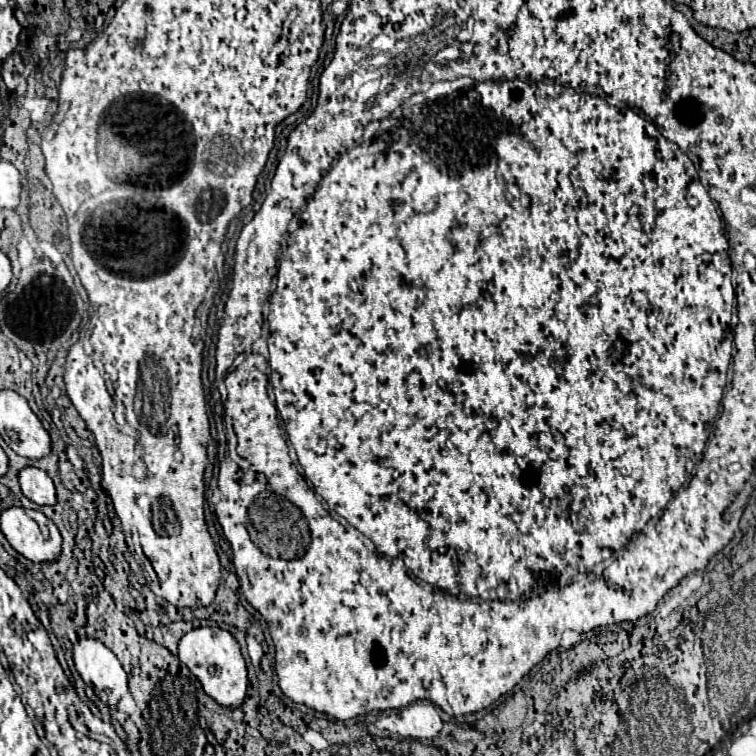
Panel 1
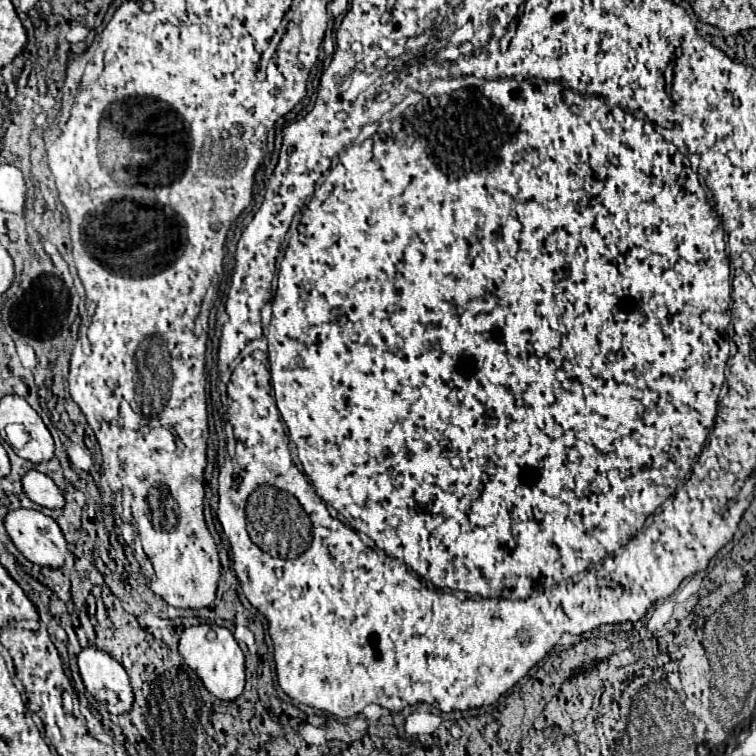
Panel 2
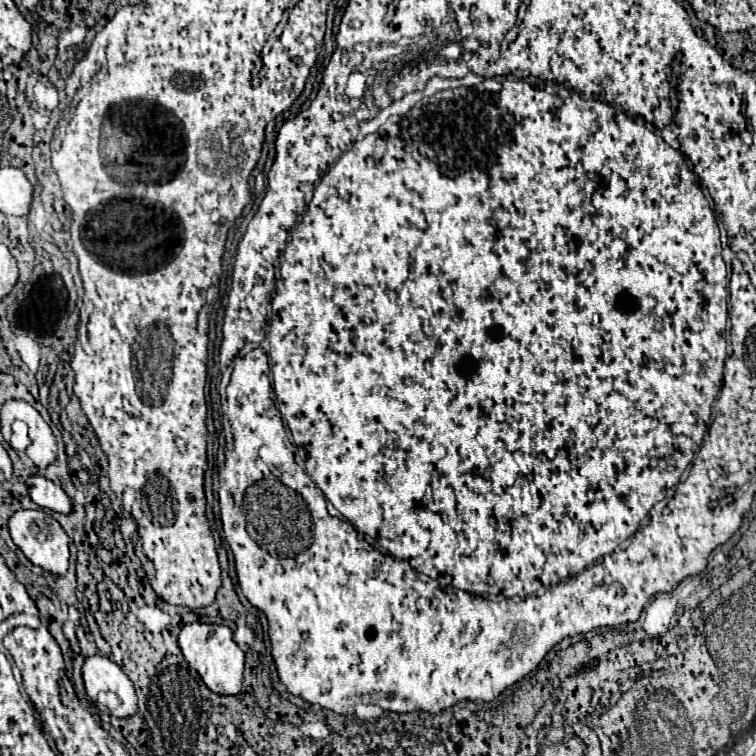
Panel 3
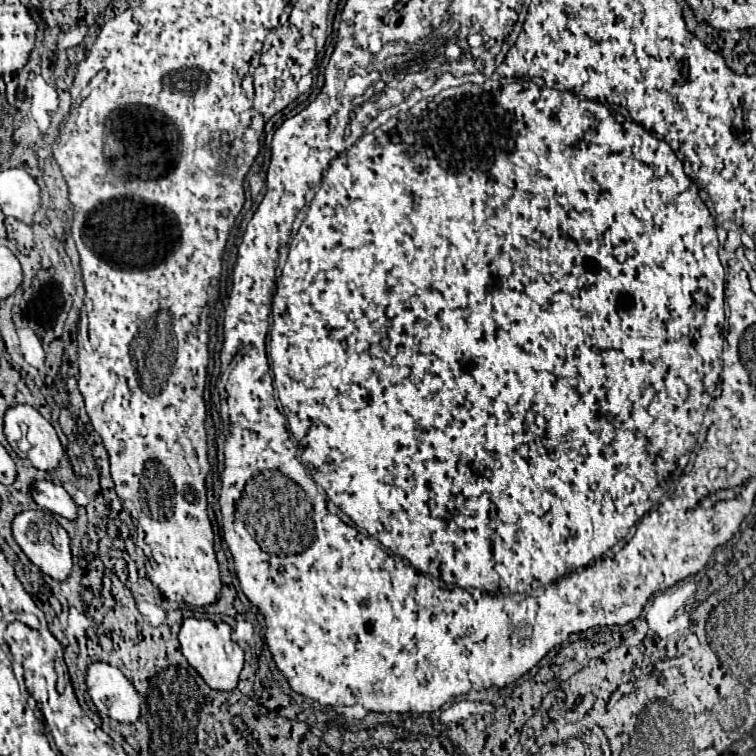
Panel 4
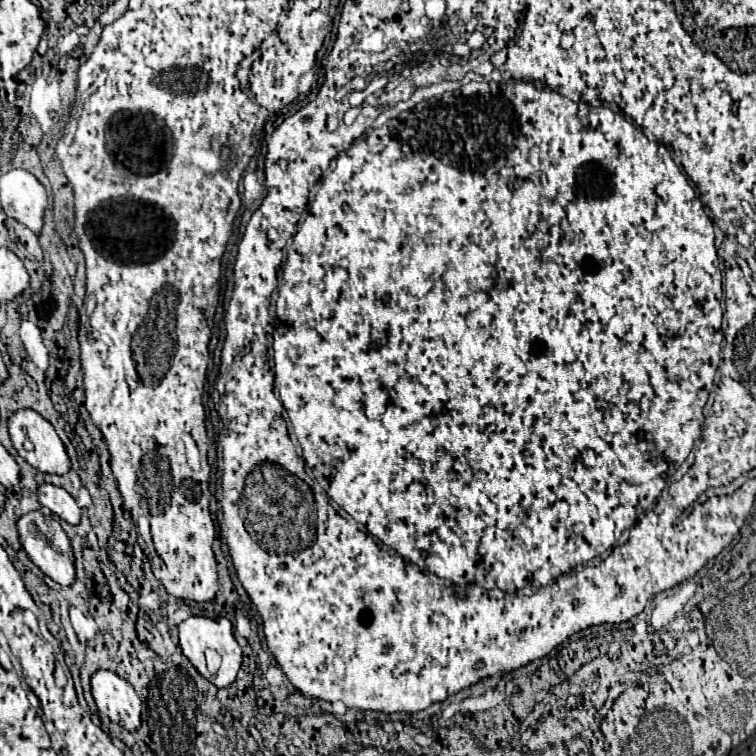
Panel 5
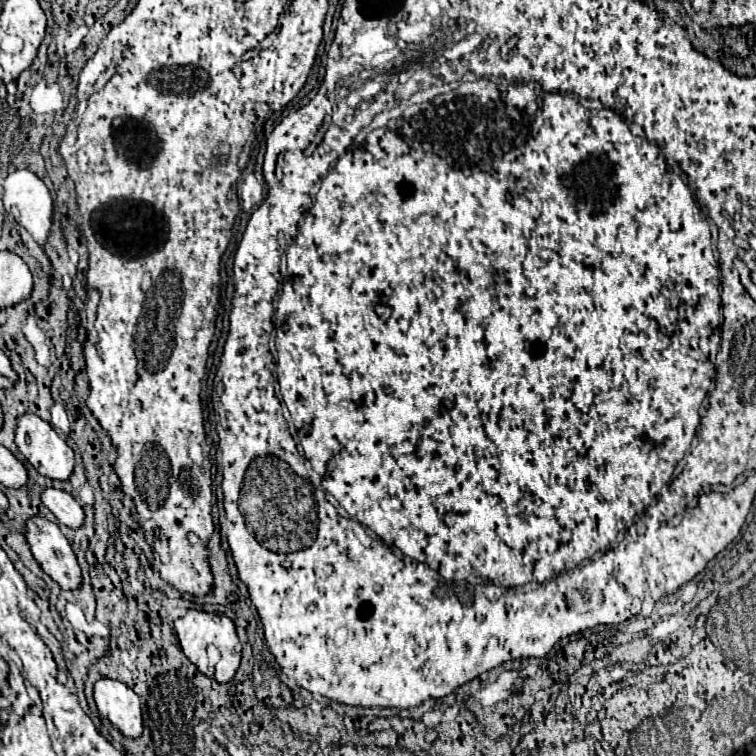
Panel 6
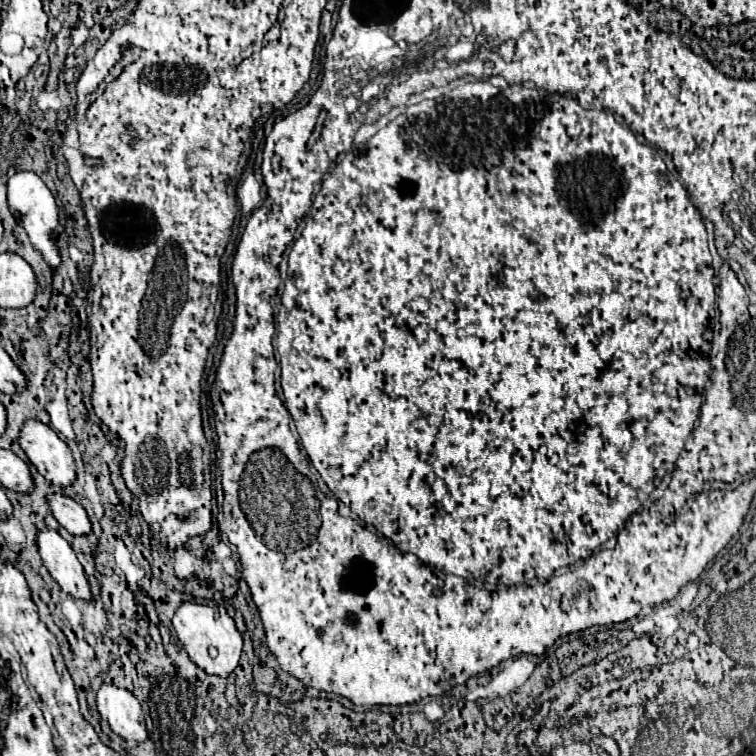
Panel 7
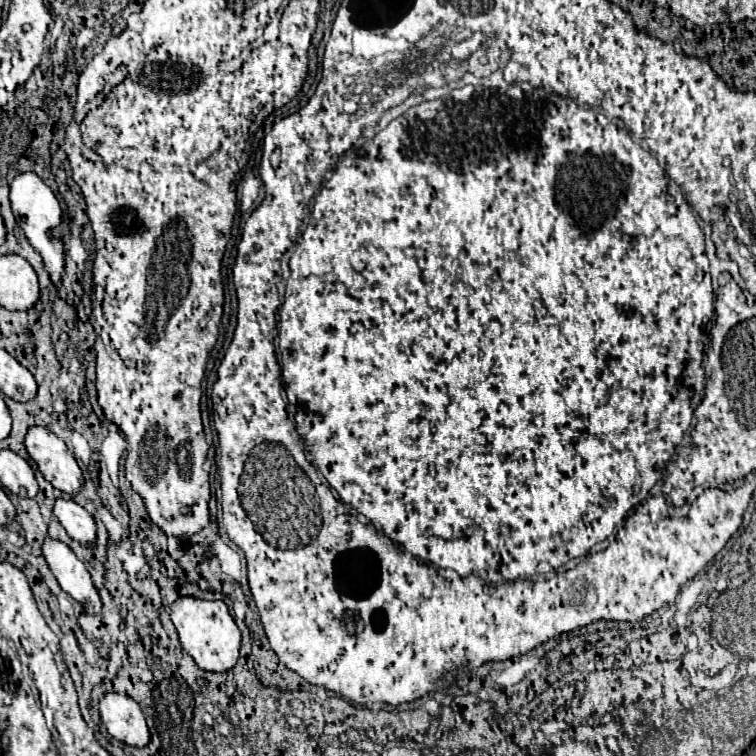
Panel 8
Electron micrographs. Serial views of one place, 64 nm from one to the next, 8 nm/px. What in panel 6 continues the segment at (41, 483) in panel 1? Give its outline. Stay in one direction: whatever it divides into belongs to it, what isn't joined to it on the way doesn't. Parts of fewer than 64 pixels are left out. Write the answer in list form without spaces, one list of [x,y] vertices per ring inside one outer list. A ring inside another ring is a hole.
[[[46,488],[42,492],[42,502],[58,518],[60,524],[74,528],[74,530],[84,526],[84,510],[68,492],[56,490],[56,488]]]

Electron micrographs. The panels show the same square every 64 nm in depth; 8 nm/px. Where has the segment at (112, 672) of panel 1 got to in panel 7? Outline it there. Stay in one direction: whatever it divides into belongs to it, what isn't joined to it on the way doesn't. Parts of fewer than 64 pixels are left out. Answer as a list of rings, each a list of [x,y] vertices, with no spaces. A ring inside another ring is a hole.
[[[104,684],[98,690],[98,712],[108,720],[112,732],[124,740],[144,742],[148,738],[146,724],[142,718],[142,708],[136,696],[114,684]]]

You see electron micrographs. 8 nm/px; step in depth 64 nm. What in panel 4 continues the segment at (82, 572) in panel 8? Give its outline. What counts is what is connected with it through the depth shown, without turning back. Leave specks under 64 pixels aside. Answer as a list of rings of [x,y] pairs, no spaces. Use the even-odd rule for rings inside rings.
[[[28,510],[28,512],[22,512],[22,514],[18,514],[14,518],[12,530],[14,530],[14,538],[16,538],[18,546],[30,558],[32,564],[36,564],[44,574],[48,574],[50,578],[54,578],[58,582],[68,580],[68,576],[72,572],[70,538],[68,538],[66,530],[54,520],[54,516],[50,512],[44,512],[44,510]]]

